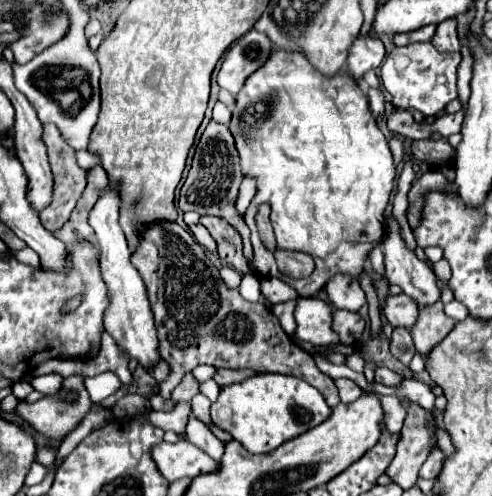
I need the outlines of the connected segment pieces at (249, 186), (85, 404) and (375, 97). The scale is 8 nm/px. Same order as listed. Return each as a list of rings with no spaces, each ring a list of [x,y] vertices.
[[[246,176],[244,178],[244,182],[242,182],[242,186],[240,186],[240,200],[238,200],[238,210],[240,212],[244,212],[246,208],[248,208],[248,204],[250,204],[250,200],[256,196],[256,180],[254,178],[250,178],[250,176]]]
[[[74,374],[64,380],[68,392],[78,392],[80,400],[64,404],[58,398],[42,398],[34,404],[18,404],[16,414],[28,422],[36,432],[50,440],[62,440],[68,436],[90,410],[90,396],[84,386],[84,376]]]
[[[368,88],[368,100],[370,100],[370,108],[374,112],[376,118],[380,118],[380,114],[384,112],[384,96],[380,88]]]

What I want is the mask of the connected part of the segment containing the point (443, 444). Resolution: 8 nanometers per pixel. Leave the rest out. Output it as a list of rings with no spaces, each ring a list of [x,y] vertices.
[[[436,426],[436,438],[438,438],[438,446],[446,452],[446,456],[450,456],[452,452],[454,452],[454,446],[452,446],[452,442],[450,442],[450,436],[448,436],[448,432],[444,430],[444,428],[440,428],[440,426]]]

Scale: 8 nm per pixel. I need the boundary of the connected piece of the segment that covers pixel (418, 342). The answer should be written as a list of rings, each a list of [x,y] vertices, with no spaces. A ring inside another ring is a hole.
[[[434,302],[432,306],[418,306],[418,312],[418,320],[410,328],[410,334],[416,350],[426,358],[428,350],[432,350],[432,346],[446,338],[446,334],[454,328],[456,320],[444,314],[442,302]]]

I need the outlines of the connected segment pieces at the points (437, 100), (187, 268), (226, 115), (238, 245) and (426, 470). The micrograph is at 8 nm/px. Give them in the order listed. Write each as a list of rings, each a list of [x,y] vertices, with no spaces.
[[[416,42],[394,48],[382,64],[382,86],[392,96],[396,108],[412,108],[416,112],[422,112],[424,116],[434,116],[450,100],[458,98],[456,68],[460,60],[460,52],[438,52],[430,42]]]
[[[154,222],[148,224],[140,230],[140,244],[132,254],[132,264],[138,268],[138,272],[144,278],[150,306],[154,312],[154,322],[158,330],[158,340],[160,340],[160,356],[172,366],[172,374],[168,376],[166,382],[160,384],[160,396],[164,400],[170,398],[172,390],[178,386],[186,370],[196,368],[198,364],[210,364],[216,368],[252,368],[256,372],[278,372],[278,374],[290,374],[296,378],[306,380],[314,388],[318,388],[328,406],[334,408],[340,404],[338,398],[338,388],[334,380],[318,370],[314,364],[312,354],[302,350],[298,344],[292,342],[292,338],[282,330],[278,318],[264,306],[264,302],[246,302],[238,290],[228,290],[224,282],[220,280],[218,268],[206,254],[206,250],[196,244],[192,234],[184,230],[176,222]]]
[[[221,102],[215,104],[212,110],[212,119],[220,124],[229,124],[231,117],[231,112],[226,106],[222,105]]]
[[[202,216],[200,222],[208,228],[208,232],[212,234],[212,238],[216,240],[216,252],[218,256],[232,266],[234,270],[242,272],[242,274],[252,274],[250,262],[244,258],[242,254],[242,238],[236,232],[234,226],[230,226],[224,218],[216,218],[216,216]]]
[[[436,445],[429,454],[427,460],[424,462],[422,470],[420,470],[420,478],[434,480],[434,478],[436,478],[441,472],[444,458],[444,453]]]

